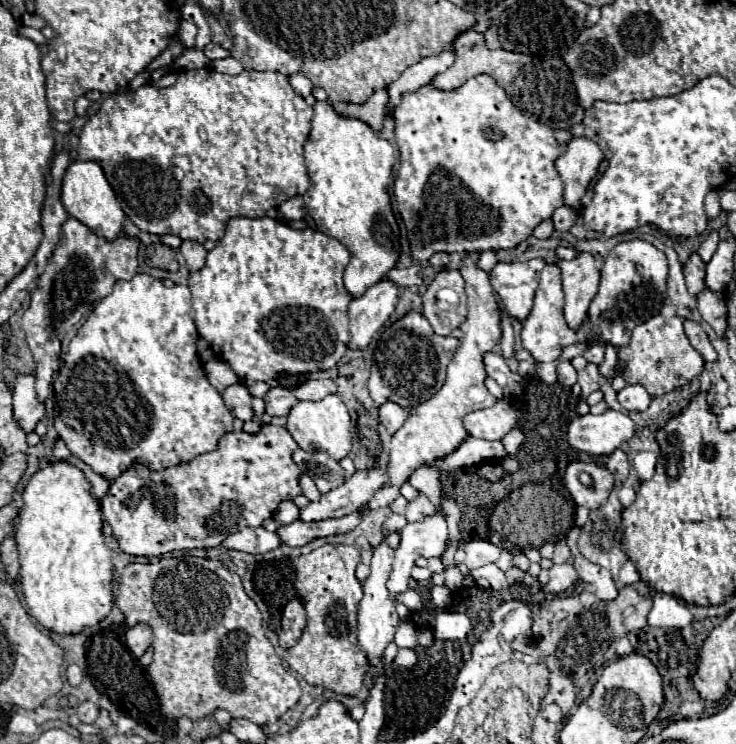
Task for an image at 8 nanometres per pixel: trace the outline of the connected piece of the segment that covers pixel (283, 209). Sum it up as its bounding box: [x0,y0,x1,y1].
[279,195,305,221]

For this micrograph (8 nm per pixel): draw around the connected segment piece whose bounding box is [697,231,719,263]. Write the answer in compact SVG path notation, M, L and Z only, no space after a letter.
M713 231L713 233L709 233L709 235L707 235L707 239L699 245L697 253L701 255L701 259L703 259L705 263L709 263L709 261L711 261L711 257L713 257L713 253L717 251L717 243L719 243L719 235Z

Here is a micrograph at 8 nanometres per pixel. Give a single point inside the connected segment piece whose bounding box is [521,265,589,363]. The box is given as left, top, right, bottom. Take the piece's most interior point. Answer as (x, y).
(544, 334)

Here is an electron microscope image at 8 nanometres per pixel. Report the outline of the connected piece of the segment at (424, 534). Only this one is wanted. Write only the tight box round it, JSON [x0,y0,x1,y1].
[387,515,447,619]

